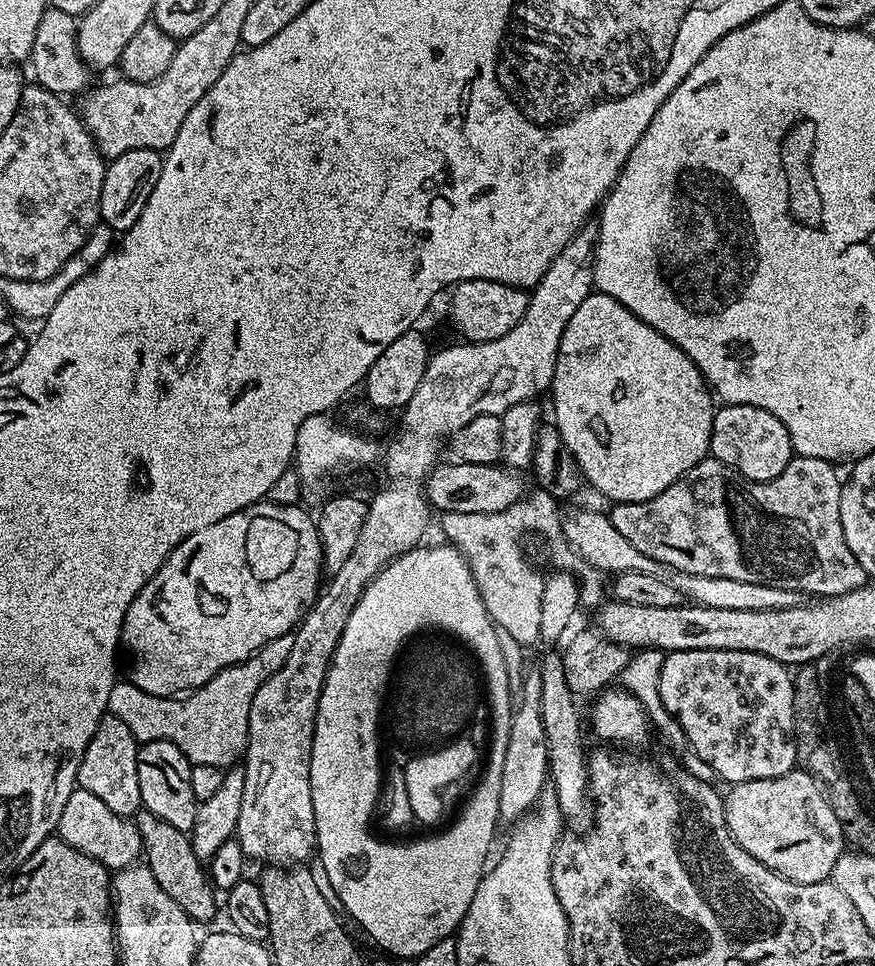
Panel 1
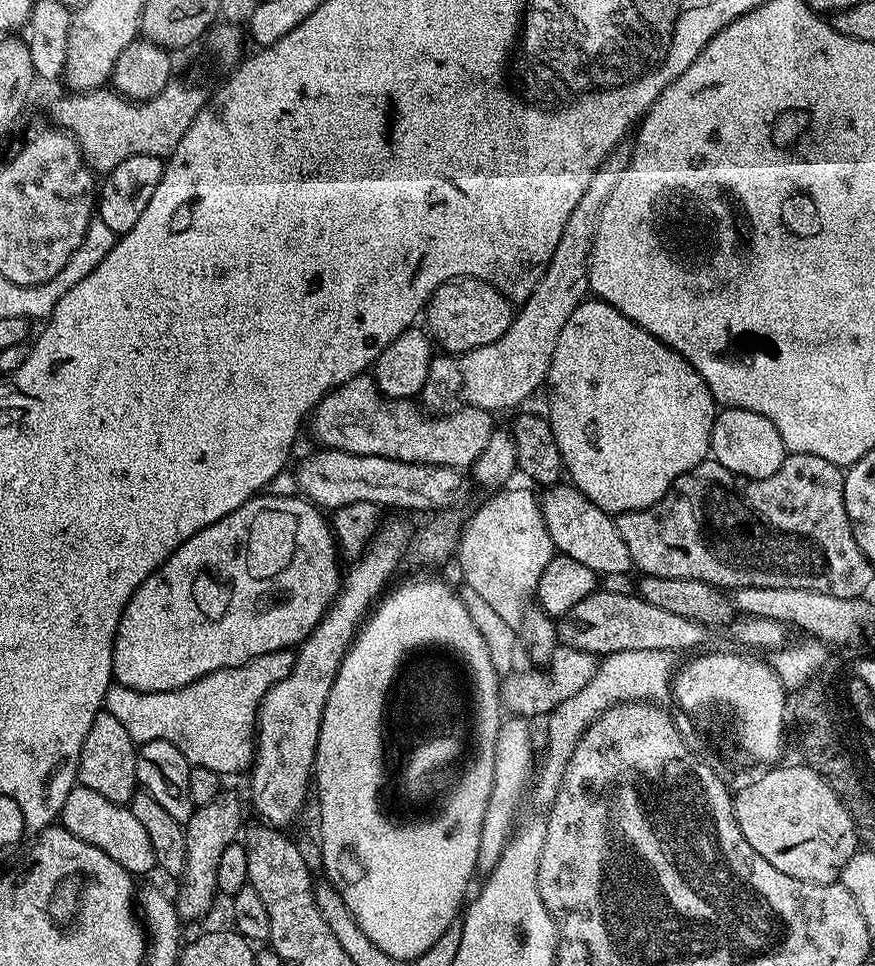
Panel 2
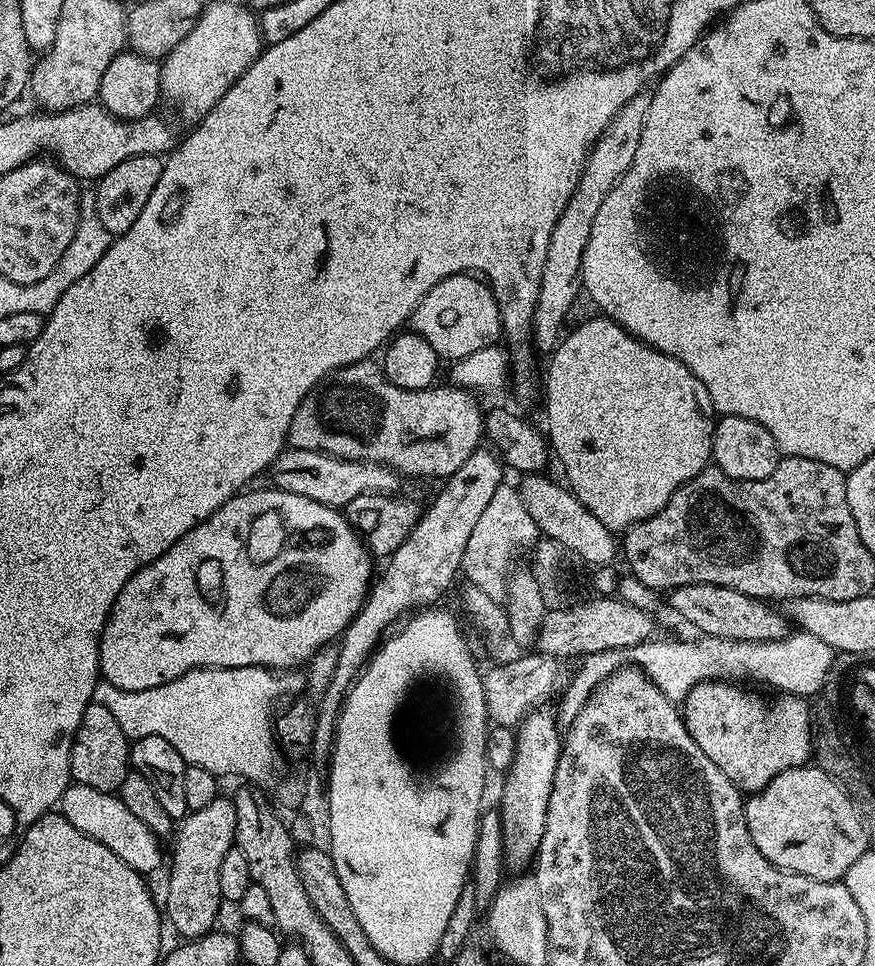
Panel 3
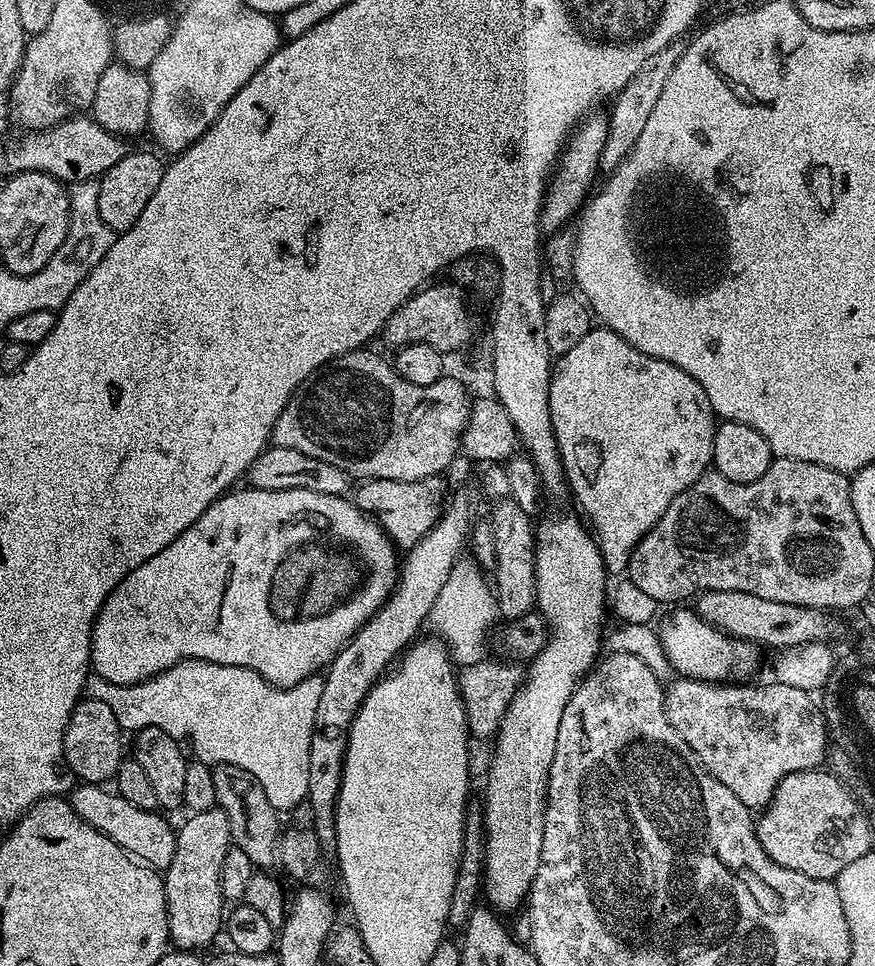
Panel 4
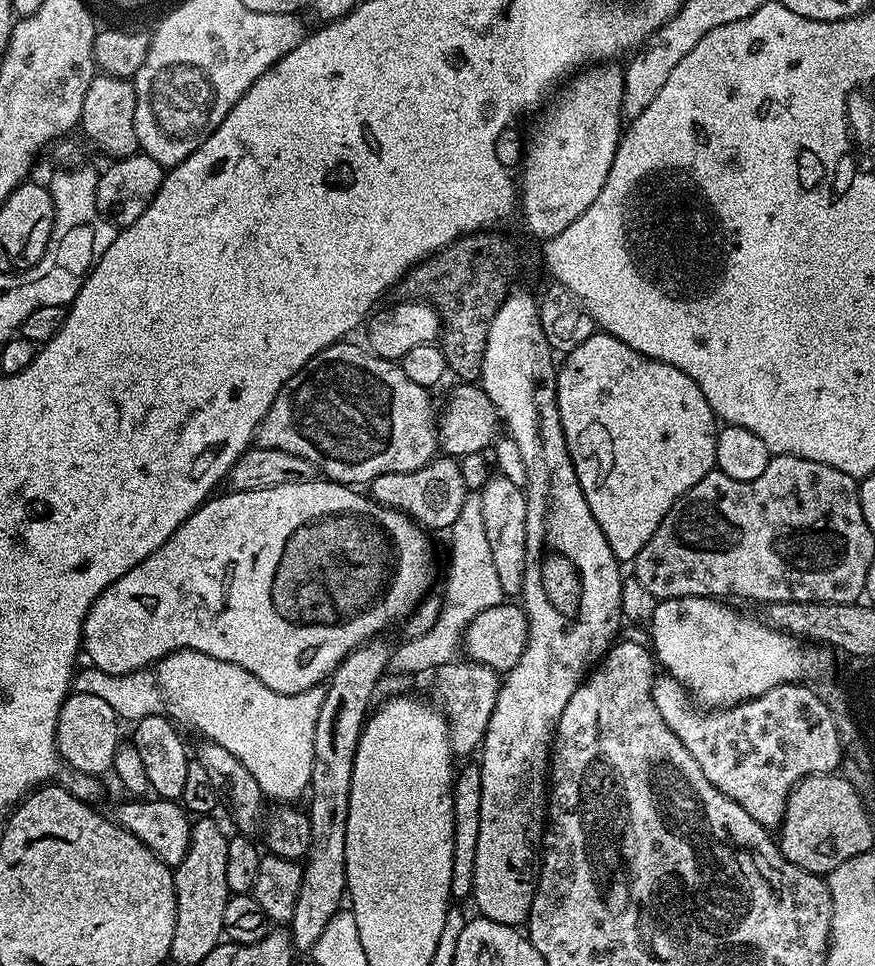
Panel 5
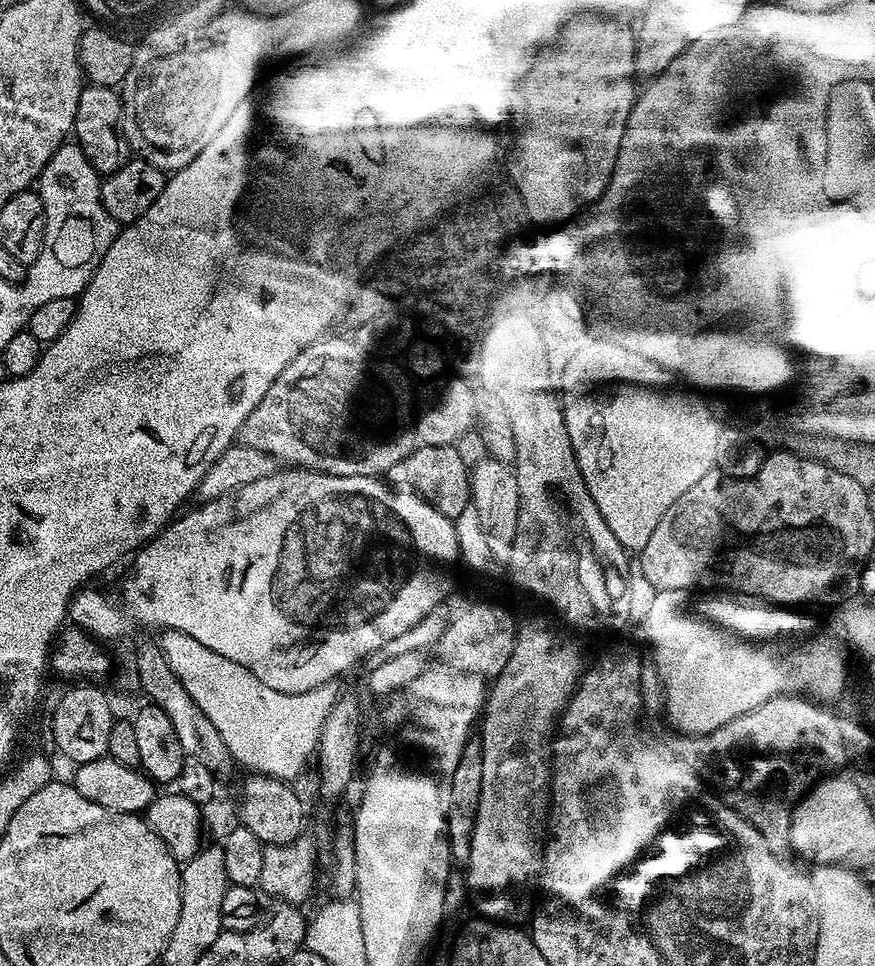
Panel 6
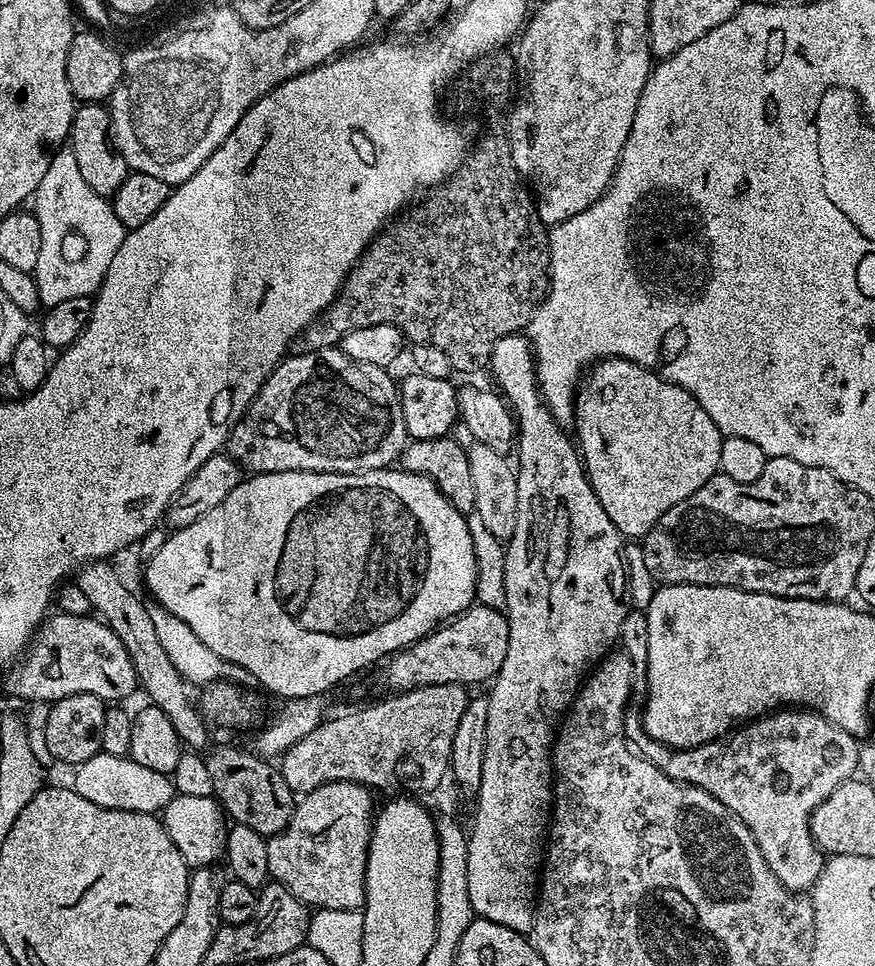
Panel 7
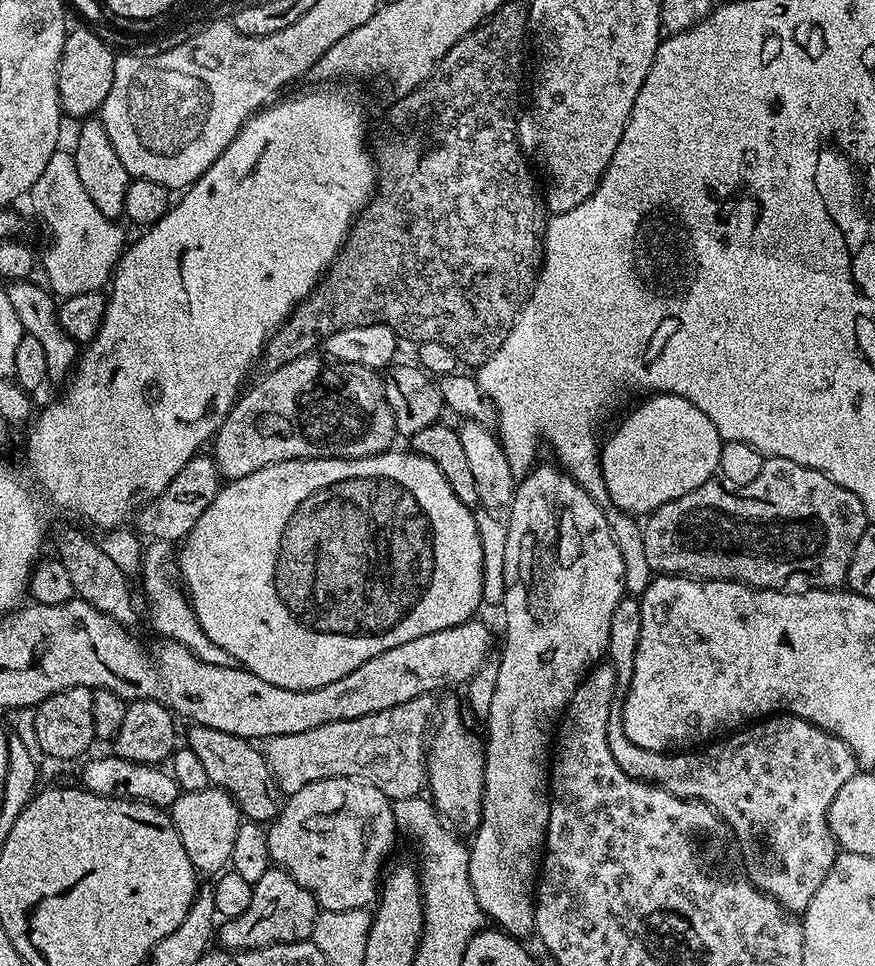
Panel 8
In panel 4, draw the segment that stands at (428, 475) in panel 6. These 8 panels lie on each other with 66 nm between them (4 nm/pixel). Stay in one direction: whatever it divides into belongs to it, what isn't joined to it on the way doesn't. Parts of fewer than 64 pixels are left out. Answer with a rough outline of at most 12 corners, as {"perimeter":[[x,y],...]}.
{"perimeter":[[443,475],[368,478],[354,502],[397,549],[415,546],[443,514]]}

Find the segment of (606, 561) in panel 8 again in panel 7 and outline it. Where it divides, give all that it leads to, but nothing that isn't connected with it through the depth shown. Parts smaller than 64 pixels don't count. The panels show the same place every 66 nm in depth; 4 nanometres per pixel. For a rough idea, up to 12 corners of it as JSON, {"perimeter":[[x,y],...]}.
{"perimeter":[[503,336],[518,514],[466,886],[531,933],[552,745],[626,611],[620,531]]}

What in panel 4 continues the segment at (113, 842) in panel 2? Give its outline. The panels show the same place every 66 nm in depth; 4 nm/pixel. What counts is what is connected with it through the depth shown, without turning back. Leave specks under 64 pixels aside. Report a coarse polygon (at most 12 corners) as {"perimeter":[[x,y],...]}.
{"perimeter":[[99,784],[75,785],[78,818],[150,868],[174,862],[176,828]]}

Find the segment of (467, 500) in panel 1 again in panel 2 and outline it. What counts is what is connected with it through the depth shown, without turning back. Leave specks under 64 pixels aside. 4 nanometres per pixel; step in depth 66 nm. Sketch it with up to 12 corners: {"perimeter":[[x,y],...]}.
{"perimeter":[[324,448],[296,468],[321,510],[354,502],[444,514],[461,469]]}

